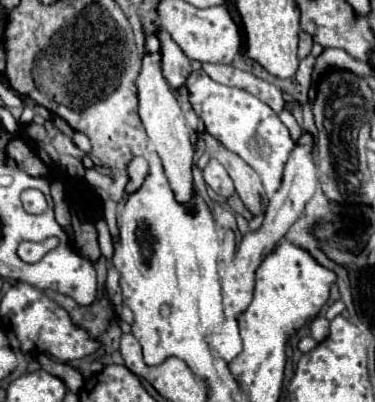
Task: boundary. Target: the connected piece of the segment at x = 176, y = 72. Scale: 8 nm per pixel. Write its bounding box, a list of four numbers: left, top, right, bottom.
[157,29,191,89]

